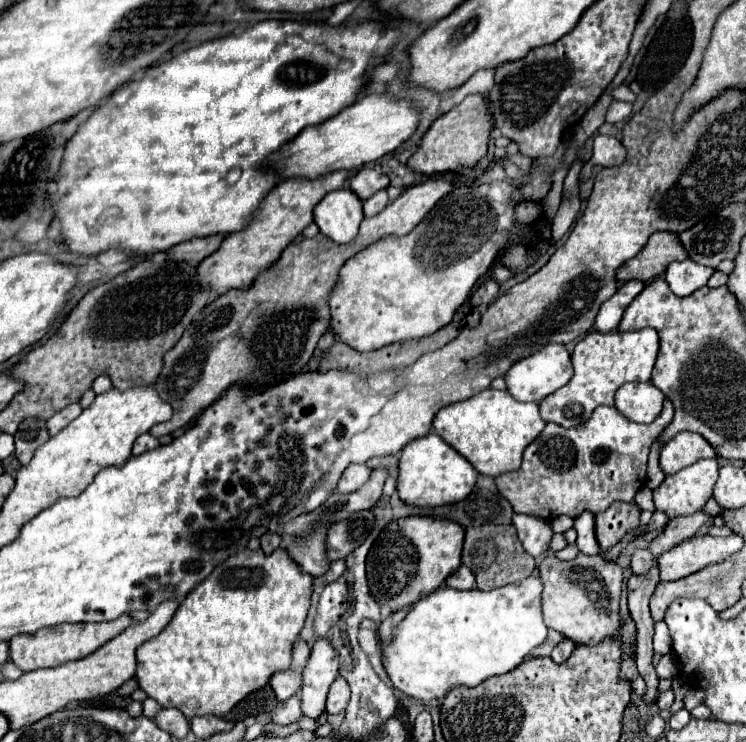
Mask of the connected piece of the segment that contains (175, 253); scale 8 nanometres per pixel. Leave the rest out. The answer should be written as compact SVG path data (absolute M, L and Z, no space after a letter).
M206 236L206 238L194 238L188 242L182 242L168 250L166 258L174 262L202 262L206 256L218 250L224 236Z

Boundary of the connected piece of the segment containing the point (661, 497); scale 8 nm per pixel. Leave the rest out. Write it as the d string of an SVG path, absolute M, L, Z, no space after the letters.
M716 458L700 460L692 466L686 466L680 472L666 476L664 482L654 490L656 510L664 512L670 520L676 516L700 512L710 500L716 480Z

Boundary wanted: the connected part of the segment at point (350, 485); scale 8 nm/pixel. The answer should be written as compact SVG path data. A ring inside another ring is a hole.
M350 464L336 484L336 492L354 492L370 478L370 468L366 464Z

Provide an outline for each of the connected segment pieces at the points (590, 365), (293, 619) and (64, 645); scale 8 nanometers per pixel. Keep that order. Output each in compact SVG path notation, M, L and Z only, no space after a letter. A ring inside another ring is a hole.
M652 328L636 332L612 330L608 334L588 332L572 352L572 364L574 364L572 380L540 402L542 420L560 424L564 428L572 428L586 422L594 412L594 408L614 404L614 394L622 384L648 382L656 354L658 354L658 334Z
M278 548L270 556L262 550L240 550L224 560L224 564L218 564L212 574L182 600L172 622L168 622L158 636L140 644L136 650L136 680L162 708L178 708L188 720L204 714L222 716L248 694L264 688L274 672L290 668L292 646L308 616L310 598L312 578L304 576L300 568L292 564L286 550Z
M124 614L124 616L118 616L116 620L108 620L108 622L60 624L60 626L52 626L52 628L42 628L34 634L20 634L10 640L10 658L22 672L32 672L38 668L54 668L64 662L80 660L80 658L88 656L90 652L94 652L96 648L100 648L114 636L122 634L128 626L132 626L132 622L134 622L132 616Z

